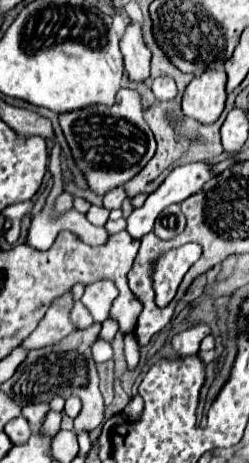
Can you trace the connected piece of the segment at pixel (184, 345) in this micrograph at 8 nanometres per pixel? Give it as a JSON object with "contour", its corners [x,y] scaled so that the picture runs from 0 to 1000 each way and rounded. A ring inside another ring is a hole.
{"contour":[[[803,698],[803,702],[771,702],[739,715],[723,715],[715,724],[691,728],[691,749],[715,767],[779,767],[795,762],[795,745],[803,737],[843,724],[843,702],[835,698]]]}

